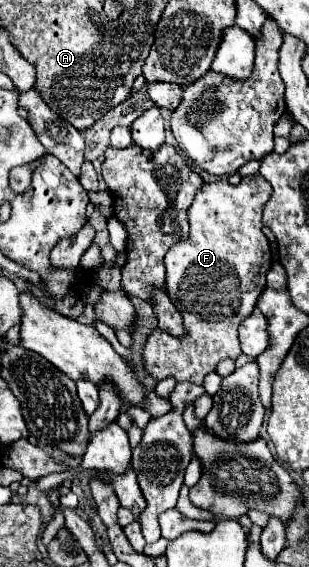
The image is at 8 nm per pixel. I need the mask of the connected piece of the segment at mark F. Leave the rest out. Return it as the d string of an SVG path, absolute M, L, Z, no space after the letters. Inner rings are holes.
M245 176L237 186L229 182L213 182L205 184L201 192L197 192L193 204L189 206L189 226L191 234L187 242L175 244L173 250L165 256L167 268L167 294L183 316L183 324L187 334L183 340L177 340L169 334L155 334L149 338L143 350L145 372L163 380L173 376L177 382L189 380L195 384L203 384L203 378L215 370L215 366L225 358L237 358L241 354L239 346L239 324L253 312L259 294L265 290L265 274L271 268L271 250L269 240L261 232L261 212L265 202L271 198L271 184L263 176Z

